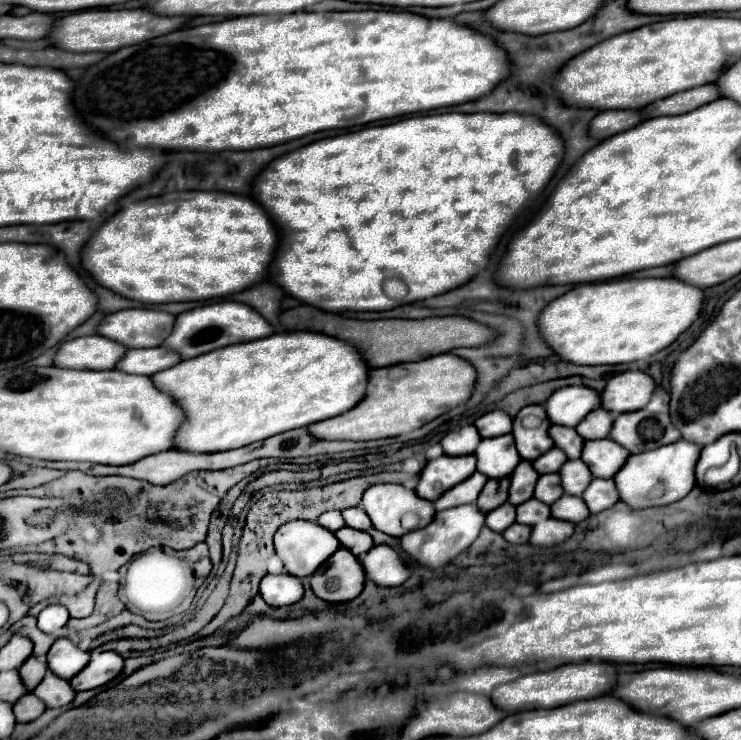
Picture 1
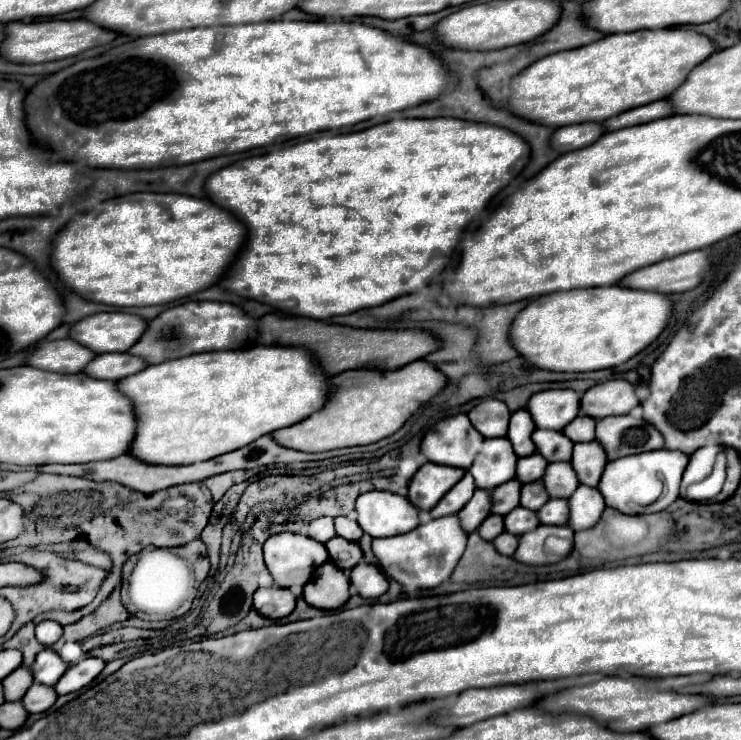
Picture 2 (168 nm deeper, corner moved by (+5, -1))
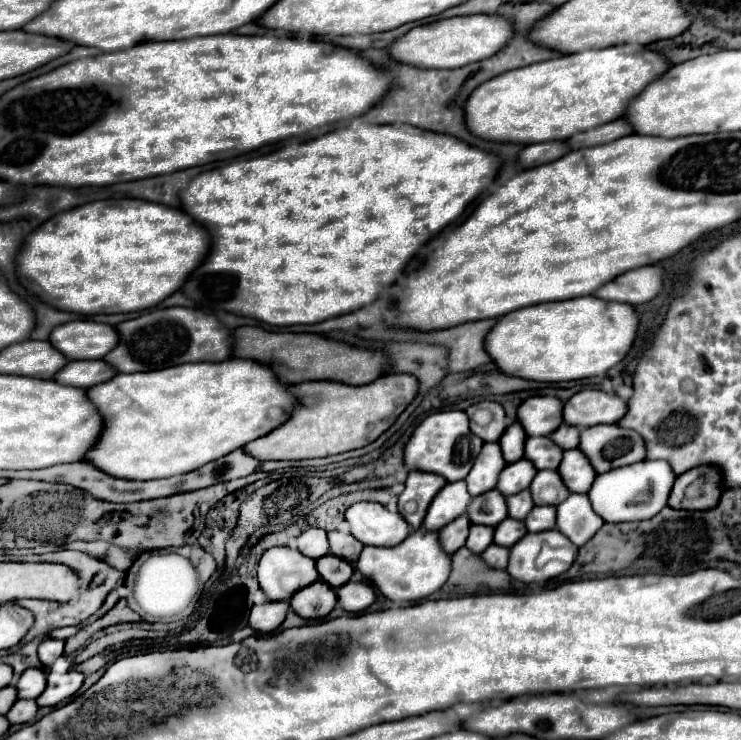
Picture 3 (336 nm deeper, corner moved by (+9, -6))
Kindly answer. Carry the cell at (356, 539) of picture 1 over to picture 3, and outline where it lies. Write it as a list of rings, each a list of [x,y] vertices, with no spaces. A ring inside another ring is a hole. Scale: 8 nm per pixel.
[[[326,554],[320,560],[316,560],[316,570],[320,574],[320,580],[324,580],[330,588],[344,586],[352,576],[352,566],[332,554]]]

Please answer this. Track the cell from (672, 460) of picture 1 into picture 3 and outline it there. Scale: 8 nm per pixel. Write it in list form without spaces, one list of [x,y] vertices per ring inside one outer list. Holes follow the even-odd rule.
[[[644,460],[632,466],[622,466],[620,470],[610,470],[608,474],[596,476],[588,498],[592,508],[604,522],[632,522],[632,520],[648,520],[656,516],[668,502],[672,484],[676,476],[670,466],[662,460]],[[638,482],[638,484],[636,484]]]

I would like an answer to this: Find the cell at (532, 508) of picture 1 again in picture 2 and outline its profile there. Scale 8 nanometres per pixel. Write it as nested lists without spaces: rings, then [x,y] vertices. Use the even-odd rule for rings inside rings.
[[[516,507],[504,517],[504,525],[506,525],[508,533],[522,535],[522,533],[536,529],[540,525],[540,519],[538,519],[536,511],[530,511],[526,507]]]

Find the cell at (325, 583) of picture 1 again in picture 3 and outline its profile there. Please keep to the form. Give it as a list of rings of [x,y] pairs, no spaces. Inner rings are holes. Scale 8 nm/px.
[[[318,580],[312,586],[296,592],[290,598],[290,606],[298,616],[306,620],[326,618],[336,606],[336,594],[332,588],[328,588],[328,584]]]

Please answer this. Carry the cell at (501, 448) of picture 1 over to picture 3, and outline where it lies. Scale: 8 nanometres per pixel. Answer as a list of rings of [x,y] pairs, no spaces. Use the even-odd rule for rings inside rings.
[[[484,444],[470,474],[466,476],[470,496],[480,496],[480,494],[496,488],[498,474],[504,466],[506,466],[506,462],[504,462],[504,456],[500,454],[500,446]]]

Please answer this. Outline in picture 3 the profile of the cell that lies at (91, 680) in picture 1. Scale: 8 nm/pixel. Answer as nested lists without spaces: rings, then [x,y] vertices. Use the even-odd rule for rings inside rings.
[[[48,672],[48,684],[46,690],[36,698],[38,706],[56,706],[62,700],[70,698],[72,694],[78,692],[78,688],[84,682],[84,674],[80,672],[66,672],[66,674],[56,674],[56,672]]]

